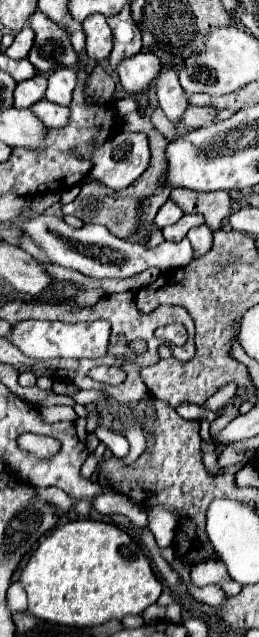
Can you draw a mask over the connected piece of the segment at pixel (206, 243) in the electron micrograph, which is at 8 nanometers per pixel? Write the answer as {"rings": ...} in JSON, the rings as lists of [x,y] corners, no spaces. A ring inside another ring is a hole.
{"rings":[[[205,224],[191,228],[186,237],[194,249],[194,259],[201,258],[203,254],[207,254],[211,250],[211,246],[213,246],[213,230],[207,228]]]}

